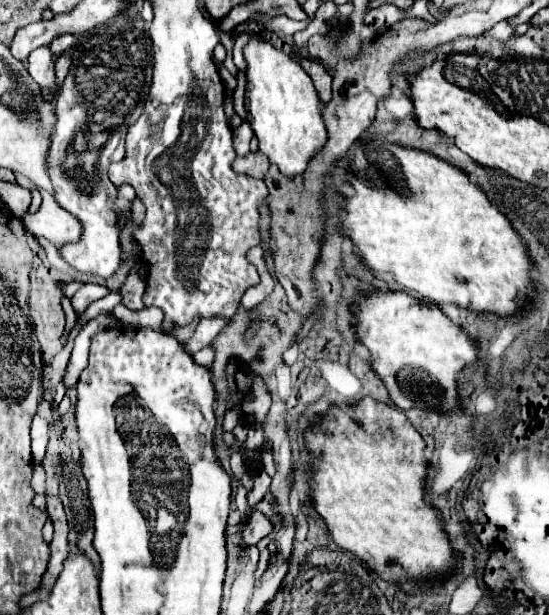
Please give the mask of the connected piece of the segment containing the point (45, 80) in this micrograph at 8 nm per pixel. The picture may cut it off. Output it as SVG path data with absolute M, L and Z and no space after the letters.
M39 47L31 53L29 73L43 89L51 89L57 99L59 87L57 87L57 77L55 77L55 61L51 57L49 47Z

